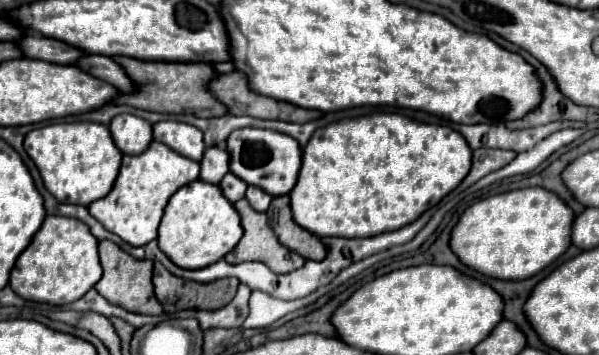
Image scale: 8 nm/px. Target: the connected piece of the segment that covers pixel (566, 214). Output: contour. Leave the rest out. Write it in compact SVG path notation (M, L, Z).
M529 187L487 197L463 211L451 231L449 247L459 261L481 275L523 281L557 261L571 245L573 211L551 191Z

